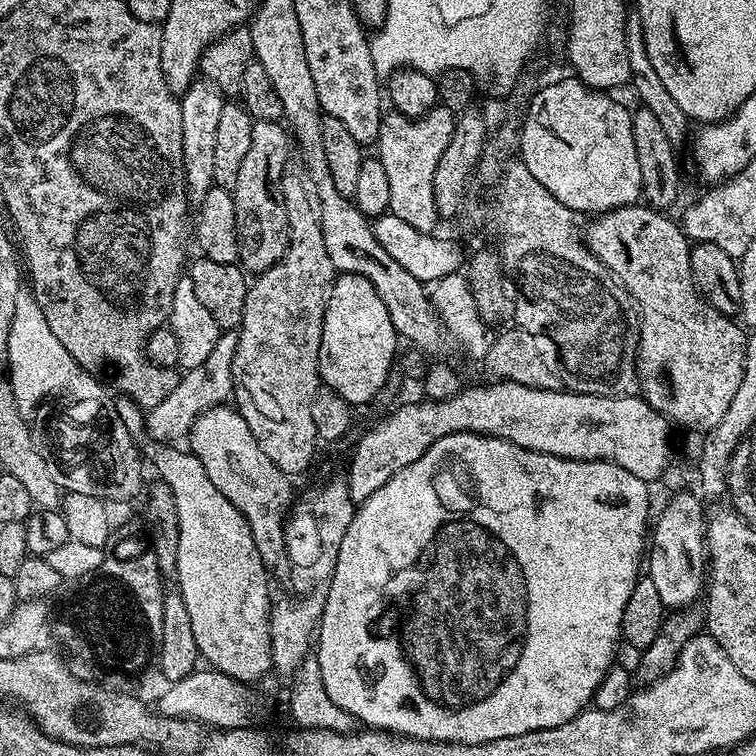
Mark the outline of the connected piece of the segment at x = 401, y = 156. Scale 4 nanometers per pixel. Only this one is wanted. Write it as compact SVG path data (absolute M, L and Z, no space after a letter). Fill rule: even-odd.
M443 106L431 108L424 116L415 118L395 110L389 113L380 121L378 141L378 155L390 182L388 212L414 226L414 230L435 233L436 223L441 219L436 205L438 160L446 146L450 146L450 138L454 138L457 113Z

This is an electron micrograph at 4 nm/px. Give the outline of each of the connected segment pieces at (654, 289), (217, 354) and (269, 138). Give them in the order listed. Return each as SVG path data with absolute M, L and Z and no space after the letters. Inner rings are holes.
M637 202L613 212L599 213L589 220L592 221L588 228L586 224L582 232L584 243L604 263L605 269L624 283L625 290L640 307L640 341L636 348L634 344L639 395L673 425L681 424L692 432L707 434L722 422L722 414L726 414L742 383L745 329L733 317L724 316L704 301L690 270L690 241L683 227L677 221L675 224L668 214Z
M227 329L221 331L214 350L210 350L210 358L202 362L202 366L187 369L181 375L178 386L162 398L162 402L151 405L146 412L146 432L156 442L176 442L176 439L187 437L192 431L194 422L206 410L219 408L224 400L233 395L235 384L233 382L233 356L236 353L237 331Z
M258 120L253 123L252 126L252 137L250 138L250 151L246 153L246 159L242 162L242 170L238 170L238 182L234 189L234 206L236 207L236 229L238 230L238 242L240 243L240 259L239 263L242 265L245 273L248 274L259 274L270 270L272 266L277 264L281 258L284 256L284 251L288 249L288 219L284 213L284 205L281 204L279 195L268 185L268 168L284 168L288 164L288 140L290 144L290 136L286 131L285 125L283 123L277 122L275 120Z

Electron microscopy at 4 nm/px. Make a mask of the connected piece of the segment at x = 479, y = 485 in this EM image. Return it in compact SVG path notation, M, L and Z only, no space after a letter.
M455 432L446 438L438 438L438 442L434 442L430 450L426 450L426 454L418 458L418 462L410 462L410 466L398 470L398 474L394 474L394 478L390 478L390 482L386 482L382 490L374 490L374 494L366 497L355 509L353 521L346 530L341 549L338 550L336 569L326 585L328 596L323 597L324 611L320 614L318 639L314 644L314 659L322 670L322 686L330 702L334 702L334 706L349 712L353 721L360 723L361 720L364 723L361 725L369 729L391 732L397 736L409 736L414 740L430 740L438 744L485 744L498 738L514 738L534 730L562 726L573 720L577 714L585 711L593 703L595 691L598 690L604 675L614 664L612 655L616 652L616 643L619 645L622 640L620 635L622 610L626 610L630 590L634 590L637 580L642 575L642 561L646 556L646 537L650 532L648 488L649 485L645 481L634 478L630 470L622 470L622 466L611 464L609 460L567 460L534 450L526 450L522 446L514 446L514 442L497 436L479 436L476 432Z

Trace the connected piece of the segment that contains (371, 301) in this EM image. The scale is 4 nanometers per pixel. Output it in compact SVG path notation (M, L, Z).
M341 272L332 282L332 289L328 295L328 305L322 326L320 339L320 353L318 354L318 370L321 385L327 391L338 394L353 406L368 404L384 388L388 375L394 372L394 361L398 356L398 337L394 330L394 322L390 322L390 314L386 314L386 305L382 298L378 298L378 290L362 278L362 274Z

